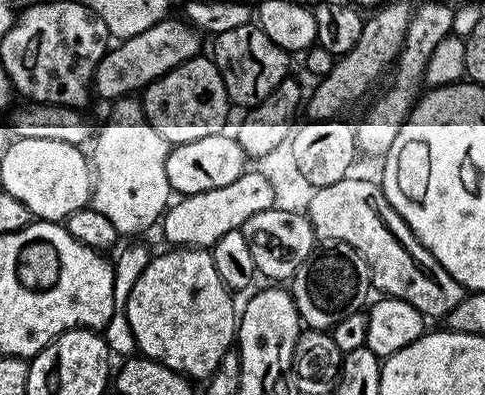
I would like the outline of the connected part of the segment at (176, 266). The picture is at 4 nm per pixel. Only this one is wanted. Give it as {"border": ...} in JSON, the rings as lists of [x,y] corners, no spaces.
{"border":[[[174,247],[169,250],[171,253],[162,253],[151,256],[148,267],[142,269],[141,275],[136,279],[136,283],[132,287],[132,291],[128,295],[128,299],[124,303],[126,314],[128,315],[128,327],[132,327],[132,335],[134,336],[134,344],[137,352],[143,357],[147,357],[150,361],[160,363],[164,367],[172,367],[172,371],[183,373],[191,379],[208,379],[216,371],[216,367],[220,363],[220,359],[224,359],[224,355],[231,352],[232,346],[236,341],[236,305],[234,309],[234,301],[231,290],[220,279],[220,275],[214,266],[213,252],[207,251],[202,247]]]}

